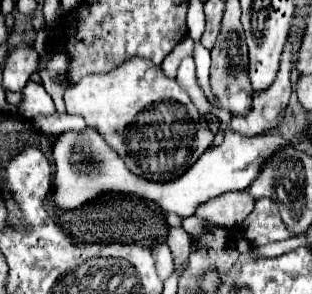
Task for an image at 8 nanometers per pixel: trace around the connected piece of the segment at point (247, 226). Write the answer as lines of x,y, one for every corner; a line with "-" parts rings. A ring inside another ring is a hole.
267,197
257,199
255,209
243,221
241,229
253,247
261,247
271,241
285,241
289,237
289,229
279,217
277,203

